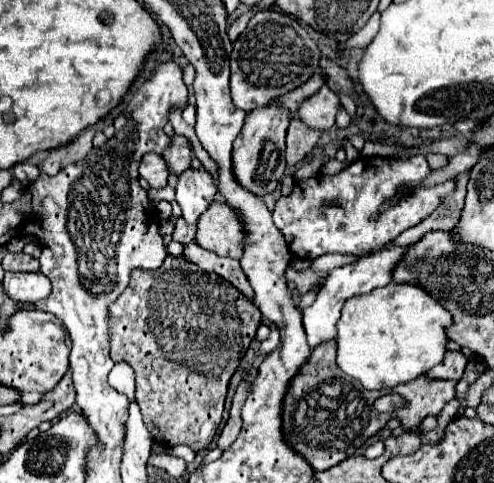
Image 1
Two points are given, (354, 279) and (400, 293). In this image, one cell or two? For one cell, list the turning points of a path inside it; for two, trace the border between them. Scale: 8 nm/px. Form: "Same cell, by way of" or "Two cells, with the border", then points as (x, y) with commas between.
Two cells, with the border (337, 337), (337, 323), (341, 318), (344, 302), (348, 298), (352, 298), (352, 296), (369, 294), (374, 288), (387, 286), (393, 281)

